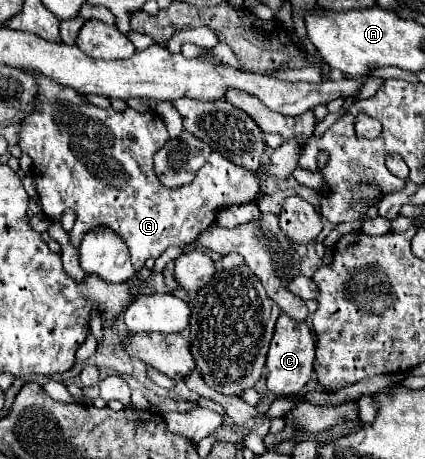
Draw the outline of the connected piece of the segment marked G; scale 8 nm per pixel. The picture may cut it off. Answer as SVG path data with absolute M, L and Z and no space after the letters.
M37 78L39 98L35 110L23 120L19 130L19 146L25 154L33 158L33 178L39 192L39 202L45 216L51 222L59 222L67 208L75 212L75 226L69 232L69 242L77 248L83 236L93 228L109 228L119 234L129 248L131 262L137 270L145 266L147 258L159 258L169 246L181 246L193 242L203 230L215 222L215 212L233 204L253 202L259 194L259 182L253 172L231 164L219 154L219 158L209 158L205 168L201 168L191 184L179 186L175 190L163 188L153 170L153 154L161 148L169 134L165 122L157 112L137 112L127 108L125 112L115 112L113 108L101 110L81 100L69 88L57 86L49 78Z

